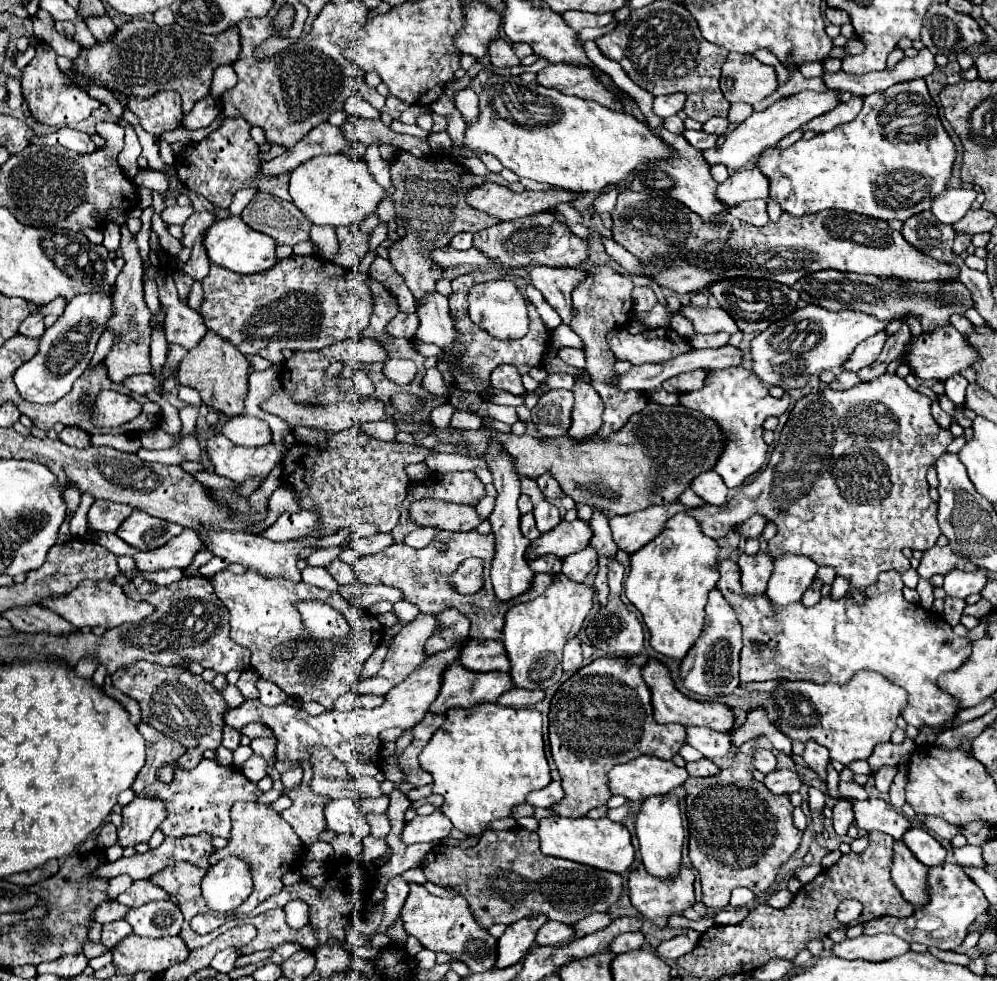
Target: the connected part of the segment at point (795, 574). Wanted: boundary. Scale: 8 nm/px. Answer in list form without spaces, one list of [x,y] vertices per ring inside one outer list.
[[[786,553],[782,557],[774,557],[774,569],[768,579],[766,595],[776,605],[796,603],[814,581],[816,571],[818,565],[804,555]]]

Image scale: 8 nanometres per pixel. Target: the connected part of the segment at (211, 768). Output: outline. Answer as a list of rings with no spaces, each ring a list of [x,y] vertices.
[[[146,723],[138,725],[138,731],[146,739],[146,765],[138,773],[132,791],[136,797],[150,797],[160,799],[166,803],[166,819],[160,823],[160,831],[168,837],[182,837],[182,835],[198,835],[208,833],[216,837],[230,837],[230,809],[236,801],[256,801],[256,797],[262,795],[262,791],[256,787],[256,783],[248,781],[238,769],[218,765],[212,759],[202,759],[200,765],[192,771],[180,769],[170,785],[164,785],[156,779],[156,769],[160,769],[168,761],[176,761],[186,751],[184,745],[178,741],[160,735],[156,729],[152,729]]]

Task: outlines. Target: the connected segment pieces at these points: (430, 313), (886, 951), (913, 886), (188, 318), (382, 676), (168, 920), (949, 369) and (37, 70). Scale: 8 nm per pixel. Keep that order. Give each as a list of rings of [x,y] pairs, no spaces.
[[[430,293],[420,297],[416,307],[416,315],[420,319],[416,337],[424,343],[434,343],[440,349],[450,349],[456,341],[456,329],[448,309],[448,299],[440,293]]]
[[[860,935],[856,939],[846,939],[842,943],[832,945],[832,955],[840,959],[866,959],[866,961],[884,961],[898,957],[908,951],[908,943],[904,943],[896,935]]]
[[[904,841],[894,843],[892,853],[892,879],[900,893],[914,905],[920,907],[928,901],[928,887],[926,887],[926,873],[928,867],[920,865],[912,851],[904,845]]]
[[[158,271],[156,281],[160,291],[160,303],[166,307],[166,321],[164,321],[166,341],[170,345],[176,343],[186,349],[196,347],[208,331],[204,319],[178,299],[174,279],[168,271]]]
[[[420,613],[412,623],[404,625],[404,629],[394,637],[394,641],[388,647],[388,653],[384,657],[382,669],[374,675],[362,681],[357,680],[352,684],[351,689],[359,694],[384,695],[388,693],[388,689],[392,689],[394,685],[398,685],[400,681],[404,681],[416,667],[420,667],[420,663],[424,663],[426,655],[424,655],[424,643],[428,641],[428,637],[436,631],[436,619],[432,615],[424,615]]]
[[[154,901],[138,909],[130,909],[124,919],[140,937],[178,935],[182,929],[182,913],[170,901]]]
[[[952,325],[938,327],[934,331],[924,331],[918,337],[912,337],[906,343],[902,353],[904,353],[906,365],[910,367],[910,373],[924,379],[924,381],[928,381],[928,379],[946,381],[948,377],[970,367],[972,361],[976,361],[976,349],[972,349],[972,345],[968,345],[966,337],[962,333],[958,333]]]
[[[42,41],[36,45],[36,55],[30,65],[22,71],[22,95],[28,103],[32,117],[46,127],[61,128],[62,125],[78,123],[82,119],[88,119],[94,109],[94,99],[86,91],[66,85],[66,75],[56,65],[54,49]]]

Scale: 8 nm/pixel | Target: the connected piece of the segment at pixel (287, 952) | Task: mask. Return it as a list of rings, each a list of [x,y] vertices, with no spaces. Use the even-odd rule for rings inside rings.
[[[284,943],[284,945],[276,947],[276,949],[270,953],[268,961],[272,961],[272,963],[282,963],[282,961],[286,961],[292,953],[296,953],[296,951],[300,951],[300,949],[302,949],[302,947],[300,947],[298,943]]]

